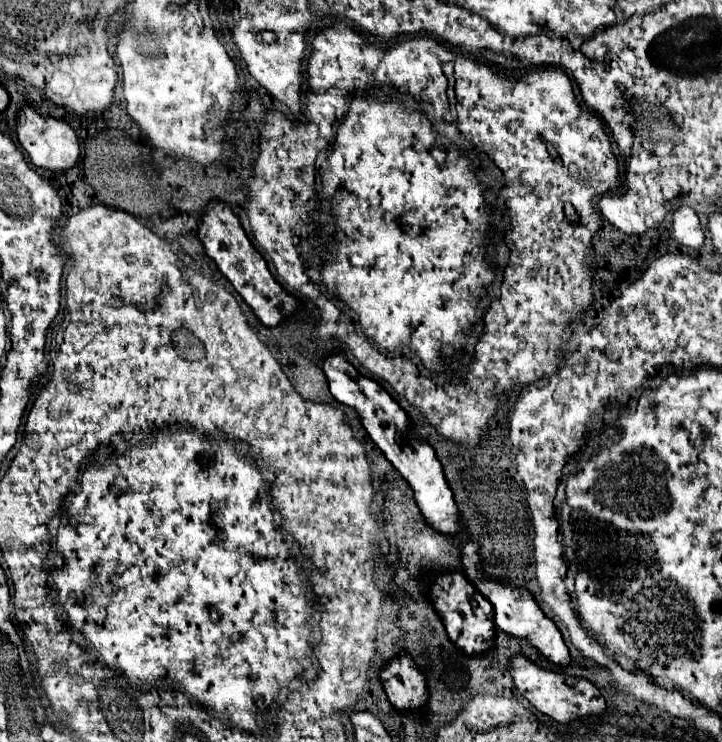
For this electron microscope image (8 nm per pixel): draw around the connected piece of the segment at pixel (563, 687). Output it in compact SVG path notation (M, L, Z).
M515 654L513 660L509 662L509 672L513 676L513 682L517 686L517 690L545 716L553 718L559 724L567 724L573 718L581 718L587 714L601 714L605 710L605 700L599 692L597 686L593 686L589 680L581 678L575 686L565 684L565 678L559 672L553 670L545 670L537 664L533 664L529 658L525 658L523 654Z

